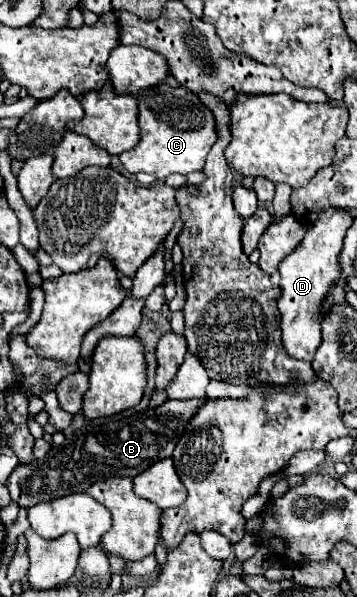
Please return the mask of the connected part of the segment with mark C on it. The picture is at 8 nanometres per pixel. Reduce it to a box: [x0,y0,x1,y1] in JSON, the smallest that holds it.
[120,82,216,180]

